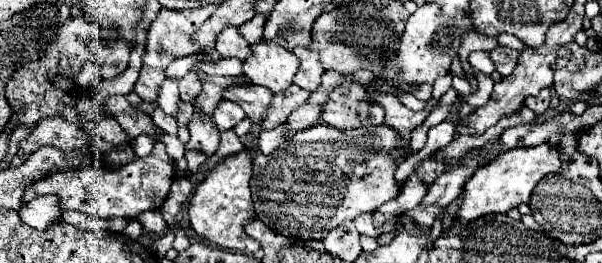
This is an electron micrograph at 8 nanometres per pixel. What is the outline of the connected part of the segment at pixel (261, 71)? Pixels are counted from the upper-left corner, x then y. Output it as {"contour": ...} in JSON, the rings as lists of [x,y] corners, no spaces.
{"contour":[[[261,39],[251,45],[251,57],[243,63],[243,73],[255,85],[265,85],[273,93],[285,91],[297,73],[299,59],[271,39]]]}

